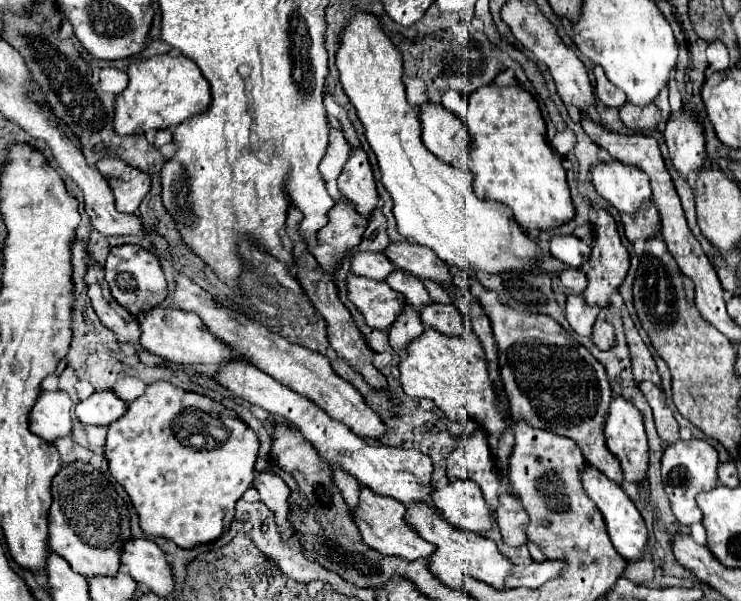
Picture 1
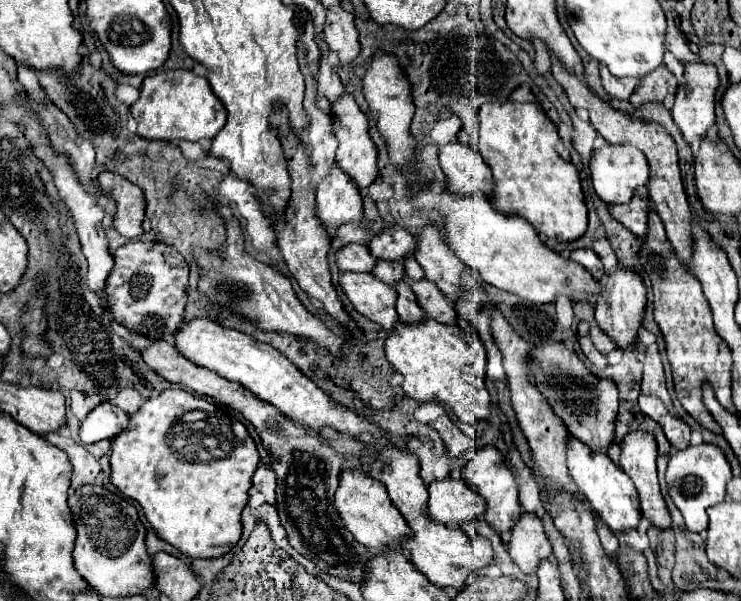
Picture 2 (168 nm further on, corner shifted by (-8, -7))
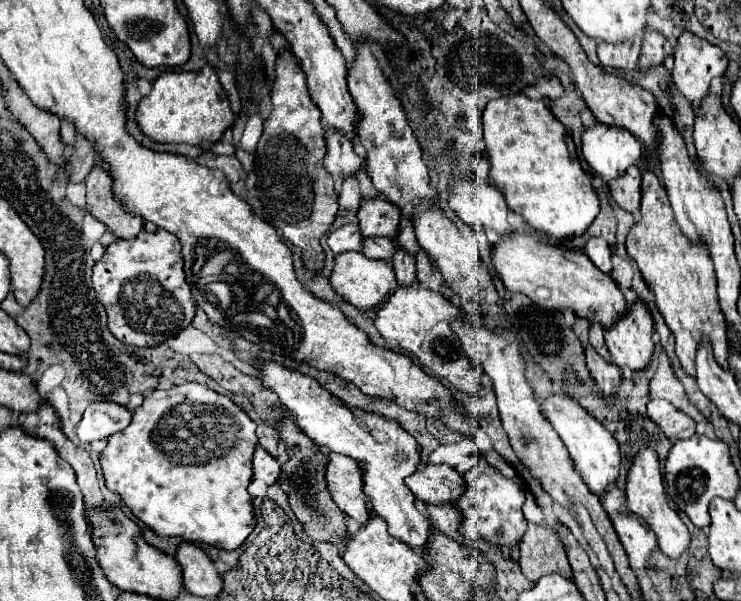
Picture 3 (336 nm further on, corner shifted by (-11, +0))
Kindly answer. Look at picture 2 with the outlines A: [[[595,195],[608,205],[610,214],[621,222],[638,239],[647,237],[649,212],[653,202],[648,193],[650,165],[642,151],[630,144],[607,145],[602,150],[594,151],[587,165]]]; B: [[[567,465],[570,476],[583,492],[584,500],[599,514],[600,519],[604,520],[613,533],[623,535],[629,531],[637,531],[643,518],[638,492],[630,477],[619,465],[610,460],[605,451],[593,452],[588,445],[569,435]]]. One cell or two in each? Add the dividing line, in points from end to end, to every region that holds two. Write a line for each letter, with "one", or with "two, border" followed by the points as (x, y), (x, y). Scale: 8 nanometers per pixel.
A: two, border (645, 186), (641, 185), (634, 192), (629, 202), (611, 203), (608, 205)
B: one

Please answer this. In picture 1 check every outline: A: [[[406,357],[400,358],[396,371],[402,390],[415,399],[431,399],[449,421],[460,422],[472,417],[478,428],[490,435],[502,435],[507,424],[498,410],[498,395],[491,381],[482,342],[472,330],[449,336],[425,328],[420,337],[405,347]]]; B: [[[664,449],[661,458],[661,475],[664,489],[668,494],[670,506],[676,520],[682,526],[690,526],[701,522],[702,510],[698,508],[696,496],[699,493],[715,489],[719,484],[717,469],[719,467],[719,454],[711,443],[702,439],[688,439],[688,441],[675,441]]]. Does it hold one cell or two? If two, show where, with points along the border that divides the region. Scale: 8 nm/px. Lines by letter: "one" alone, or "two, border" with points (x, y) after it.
A: one
B: one

